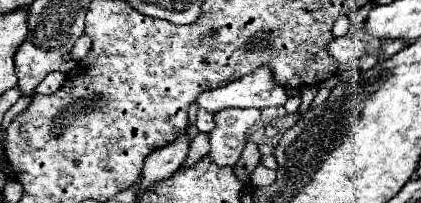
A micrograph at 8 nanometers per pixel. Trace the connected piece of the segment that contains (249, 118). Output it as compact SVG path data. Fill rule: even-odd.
M226 108L214 114L214 132L210 132L210 156L218 166L234 166L246 146L248 128L260 118L260 110Z

